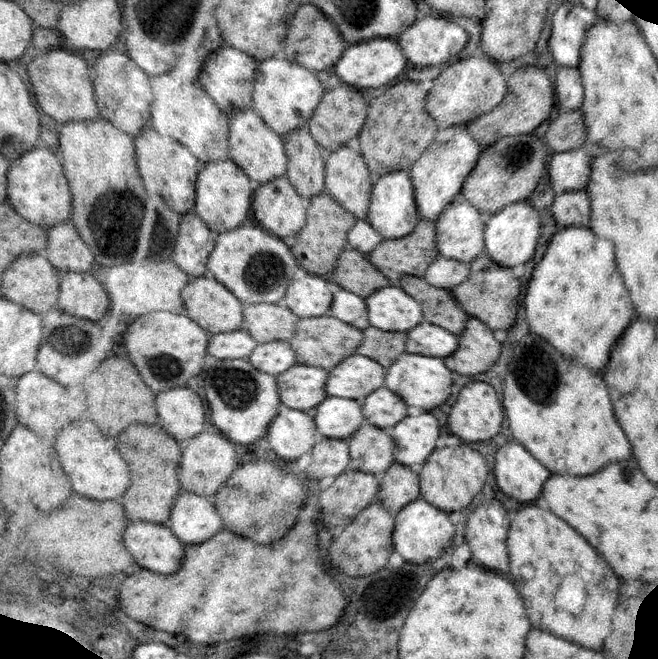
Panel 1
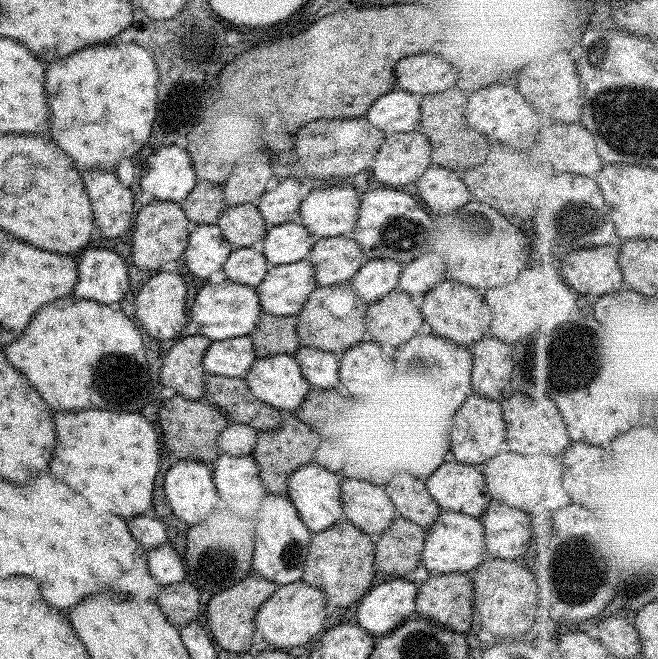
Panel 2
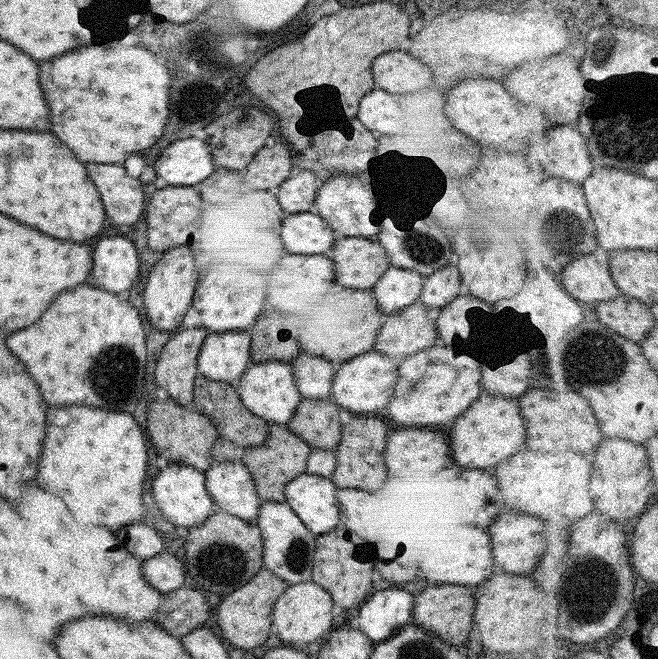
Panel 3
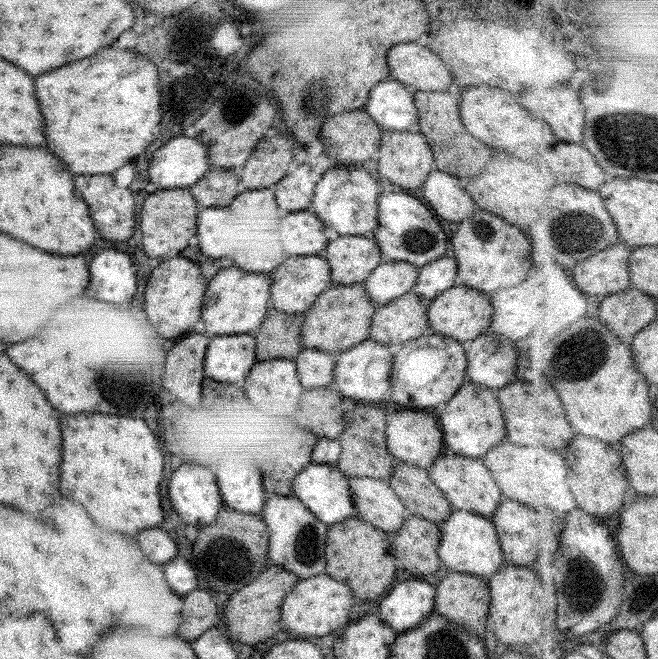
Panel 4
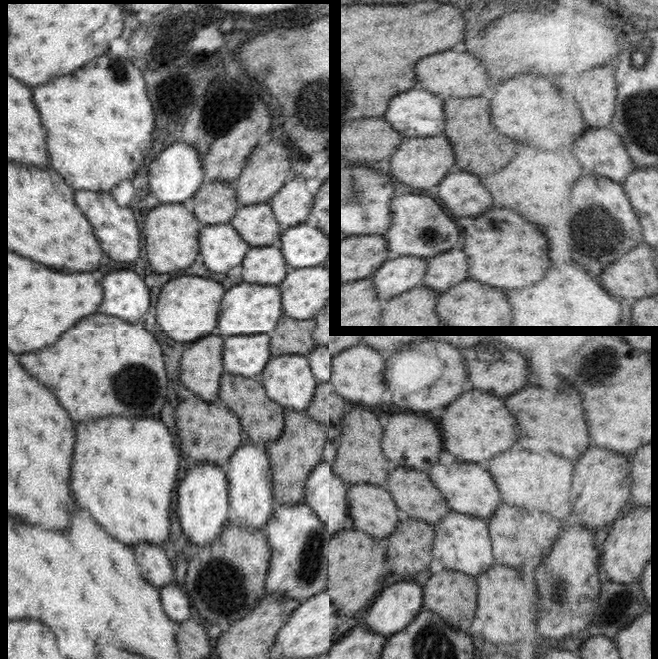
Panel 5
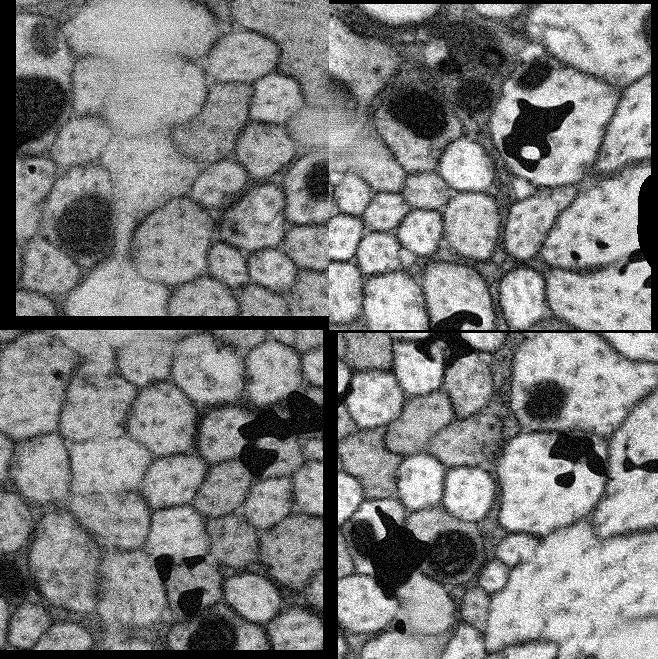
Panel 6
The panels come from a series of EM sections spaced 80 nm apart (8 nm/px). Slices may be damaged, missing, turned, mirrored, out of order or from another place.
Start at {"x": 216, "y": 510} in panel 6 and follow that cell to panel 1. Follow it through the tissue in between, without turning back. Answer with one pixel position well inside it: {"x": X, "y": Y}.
{"x": 307, "y": 172}

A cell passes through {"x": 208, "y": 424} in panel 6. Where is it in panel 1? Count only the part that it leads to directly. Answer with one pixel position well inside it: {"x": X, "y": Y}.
{"x": 281, "y": 210}

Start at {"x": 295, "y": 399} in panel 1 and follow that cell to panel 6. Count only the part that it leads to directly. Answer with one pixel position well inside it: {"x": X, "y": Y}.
{"x": 313, "y": 247}

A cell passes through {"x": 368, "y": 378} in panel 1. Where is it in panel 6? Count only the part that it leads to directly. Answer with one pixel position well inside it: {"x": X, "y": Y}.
{"x": 339, "y": 288}

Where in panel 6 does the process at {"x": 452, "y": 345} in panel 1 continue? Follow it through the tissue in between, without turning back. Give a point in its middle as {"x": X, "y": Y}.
{"x": 419, "y": 369}

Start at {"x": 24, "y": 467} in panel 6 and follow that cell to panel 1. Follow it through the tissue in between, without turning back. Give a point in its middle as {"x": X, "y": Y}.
{"x": 121, "y": 91}

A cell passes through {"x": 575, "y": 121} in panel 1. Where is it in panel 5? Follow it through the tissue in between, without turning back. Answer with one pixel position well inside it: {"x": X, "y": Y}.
{"x": 192, "y": 643}

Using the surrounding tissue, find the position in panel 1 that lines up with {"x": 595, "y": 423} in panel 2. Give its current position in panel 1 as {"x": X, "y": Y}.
{"x": 102, "y": 141}

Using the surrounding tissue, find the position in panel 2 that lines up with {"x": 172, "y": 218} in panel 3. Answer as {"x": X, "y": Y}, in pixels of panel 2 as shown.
{"x": 160, "y": 236}

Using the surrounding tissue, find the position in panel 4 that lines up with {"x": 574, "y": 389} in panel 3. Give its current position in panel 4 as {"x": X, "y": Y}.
{"x": 549, "y": 385}

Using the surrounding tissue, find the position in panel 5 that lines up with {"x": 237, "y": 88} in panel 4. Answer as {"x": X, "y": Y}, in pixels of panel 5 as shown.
{"x": 221, "y": 87}

